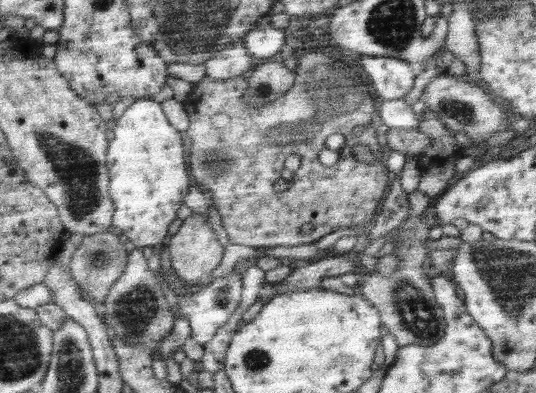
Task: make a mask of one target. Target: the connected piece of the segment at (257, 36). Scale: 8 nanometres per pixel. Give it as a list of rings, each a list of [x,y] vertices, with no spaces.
[[[274,27],[256,29],[242,40],[244,48],[248,48],[248,54],[258,60],[272,58],[286,45],[286,34]]]

